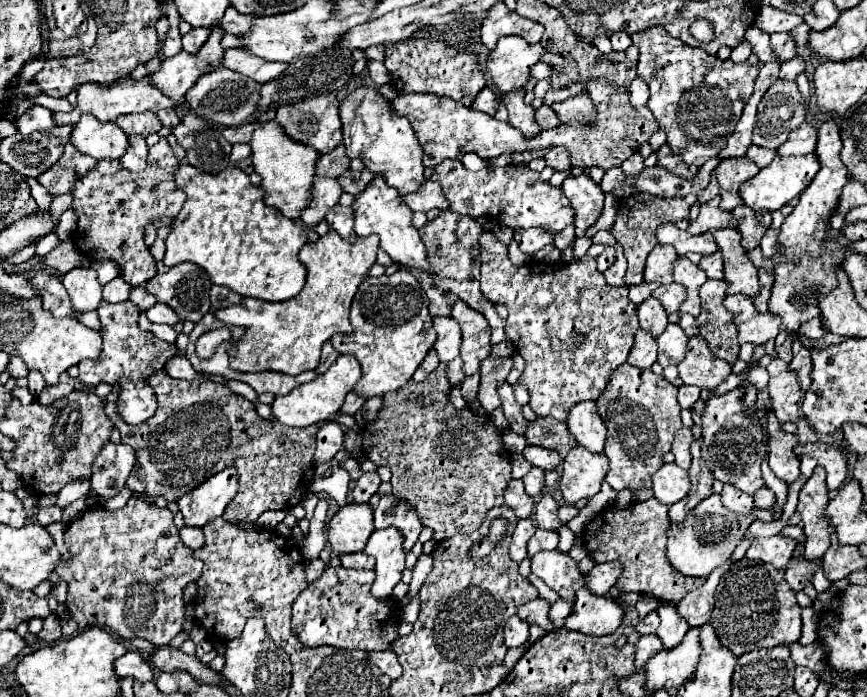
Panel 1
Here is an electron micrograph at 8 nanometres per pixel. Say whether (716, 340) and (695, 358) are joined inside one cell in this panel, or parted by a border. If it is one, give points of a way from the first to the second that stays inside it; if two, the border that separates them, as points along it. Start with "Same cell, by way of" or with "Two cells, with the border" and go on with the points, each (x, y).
Two cells, with the border (698, 335), (707, 342), (709, 350), (717, 358), (724, 360), (732, 366)

